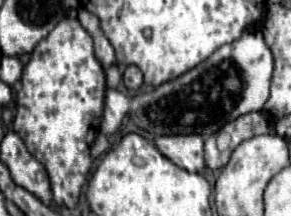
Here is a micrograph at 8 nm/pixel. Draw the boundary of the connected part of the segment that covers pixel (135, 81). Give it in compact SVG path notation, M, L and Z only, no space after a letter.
M128 66L124 70L124 86L128 90L138 90L140 84L142 84L142 72L140 72L140 68L138 66Z

